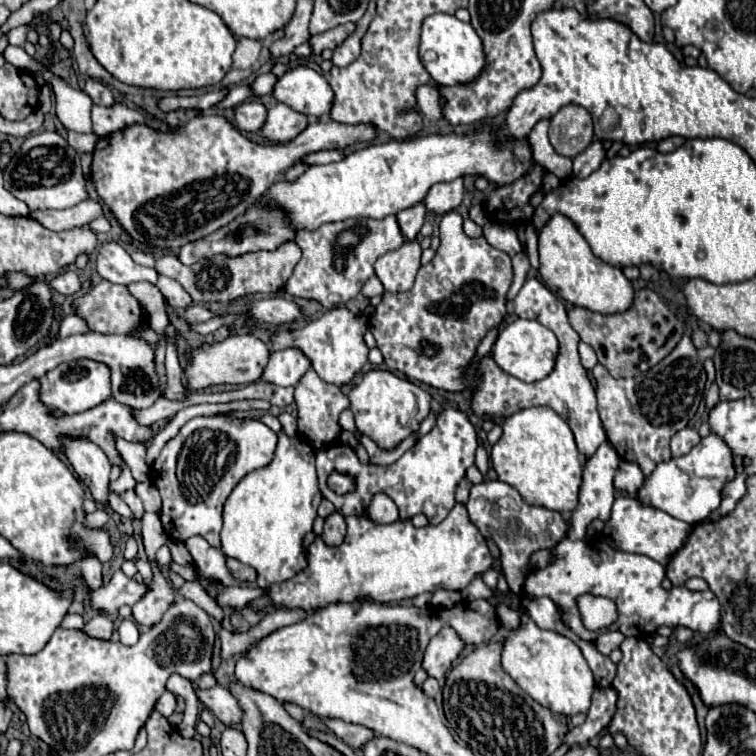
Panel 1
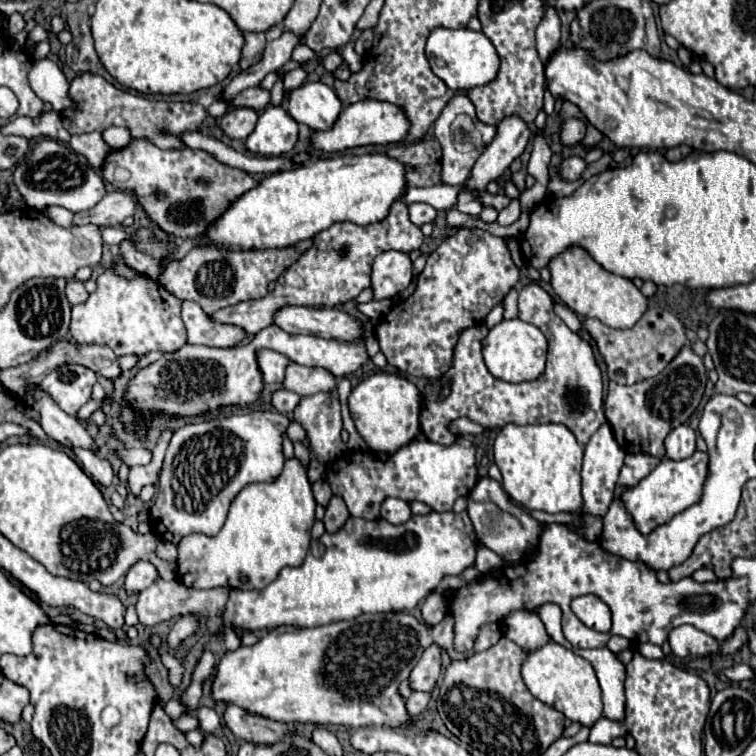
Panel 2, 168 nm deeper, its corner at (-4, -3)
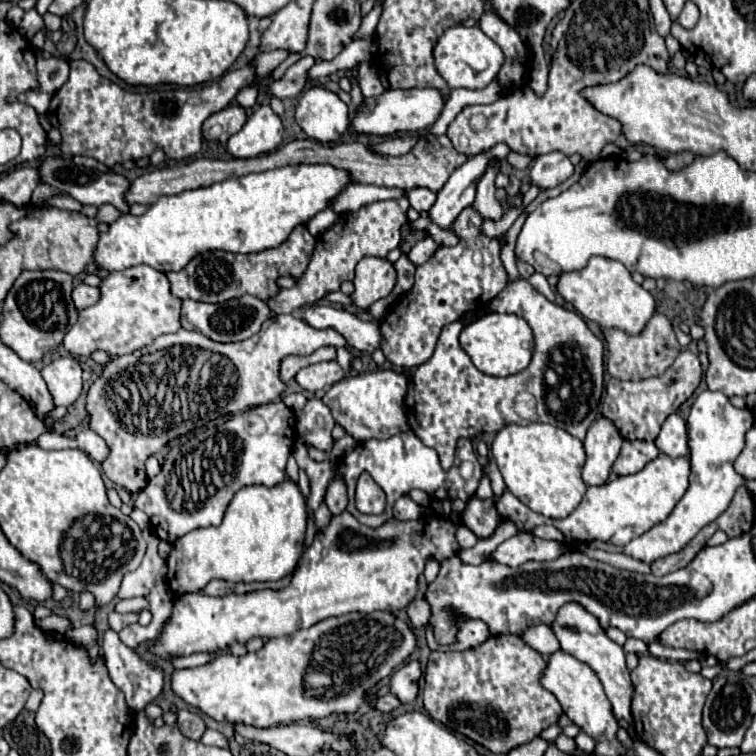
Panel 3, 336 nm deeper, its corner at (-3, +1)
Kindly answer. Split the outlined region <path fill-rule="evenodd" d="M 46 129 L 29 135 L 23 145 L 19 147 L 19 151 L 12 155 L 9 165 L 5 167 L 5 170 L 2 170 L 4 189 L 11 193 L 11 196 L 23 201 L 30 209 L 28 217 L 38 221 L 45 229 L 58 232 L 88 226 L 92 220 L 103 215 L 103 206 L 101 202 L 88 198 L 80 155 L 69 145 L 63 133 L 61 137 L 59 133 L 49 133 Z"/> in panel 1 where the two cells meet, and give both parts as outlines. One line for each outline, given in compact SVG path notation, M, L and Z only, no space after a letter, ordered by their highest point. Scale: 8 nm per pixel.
M47 128L29 135L19 151L12 155L3 172L4 189L23 201L30 210L63 210L88 198L86 178L80 155L66 141L62 133L49 133Z
M87 198L63 210L30 210L28 217L38 221L45 229L58 232L88 226L92 220L103 215L103 210L101 202Z

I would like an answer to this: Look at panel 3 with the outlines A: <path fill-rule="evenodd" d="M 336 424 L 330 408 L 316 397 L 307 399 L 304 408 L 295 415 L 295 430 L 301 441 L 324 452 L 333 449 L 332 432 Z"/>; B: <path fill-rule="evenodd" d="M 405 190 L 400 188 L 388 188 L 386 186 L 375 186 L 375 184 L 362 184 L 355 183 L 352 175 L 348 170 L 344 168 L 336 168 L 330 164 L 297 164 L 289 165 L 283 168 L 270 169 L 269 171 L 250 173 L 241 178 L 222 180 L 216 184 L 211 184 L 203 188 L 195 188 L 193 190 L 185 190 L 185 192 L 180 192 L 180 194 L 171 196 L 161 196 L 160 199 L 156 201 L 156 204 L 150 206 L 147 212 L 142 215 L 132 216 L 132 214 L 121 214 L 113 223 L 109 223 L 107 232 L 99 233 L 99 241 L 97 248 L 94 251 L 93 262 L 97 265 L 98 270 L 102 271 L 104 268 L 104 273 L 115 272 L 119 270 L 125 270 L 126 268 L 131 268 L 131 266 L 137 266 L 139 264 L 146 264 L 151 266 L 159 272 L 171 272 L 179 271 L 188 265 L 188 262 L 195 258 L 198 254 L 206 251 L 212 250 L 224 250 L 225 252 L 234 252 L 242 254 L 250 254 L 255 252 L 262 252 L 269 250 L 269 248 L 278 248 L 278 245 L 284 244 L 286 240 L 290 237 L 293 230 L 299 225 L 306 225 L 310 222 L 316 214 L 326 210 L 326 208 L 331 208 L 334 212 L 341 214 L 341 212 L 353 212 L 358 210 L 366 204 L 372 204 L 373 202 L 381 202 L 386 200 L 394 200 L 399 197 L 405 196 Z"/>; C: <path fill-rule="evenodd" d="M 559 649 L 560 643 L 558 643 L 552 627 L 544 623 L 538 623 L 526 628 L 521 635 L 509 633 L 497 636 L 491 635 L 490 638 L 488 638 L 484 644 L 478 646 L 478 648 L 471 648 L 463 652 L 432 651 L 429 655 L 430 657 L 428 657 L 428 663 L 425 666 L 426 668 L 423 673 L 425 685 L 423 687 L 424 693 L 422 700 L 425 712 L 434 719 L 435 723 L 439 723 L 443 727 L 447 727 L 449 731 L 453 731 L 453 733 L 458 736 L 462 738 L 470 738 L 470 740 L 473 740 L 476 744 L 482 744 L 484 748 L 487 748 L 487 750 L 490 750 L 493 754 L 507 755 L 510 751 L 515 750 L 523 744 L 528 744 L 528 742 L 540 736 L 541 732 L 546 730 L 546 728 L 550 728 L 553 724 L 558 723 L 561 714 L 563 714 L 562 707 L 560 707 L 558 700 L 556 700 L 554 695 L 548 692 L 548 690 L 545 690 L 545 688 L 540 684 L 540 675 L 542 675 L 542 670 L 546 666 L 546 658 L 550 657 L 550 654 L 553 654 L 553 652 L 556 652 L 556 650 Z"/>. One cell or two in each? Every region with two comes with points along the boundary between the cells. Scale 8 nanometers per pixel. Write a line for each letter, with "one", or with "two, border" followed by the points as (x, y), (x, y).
A: one
B: two, border (353, 184), (348, 185), (333, 200), (330, 204), (331, 207)
C: two, border (521, 635), (520, 637), (528, 645), (545, 658)

